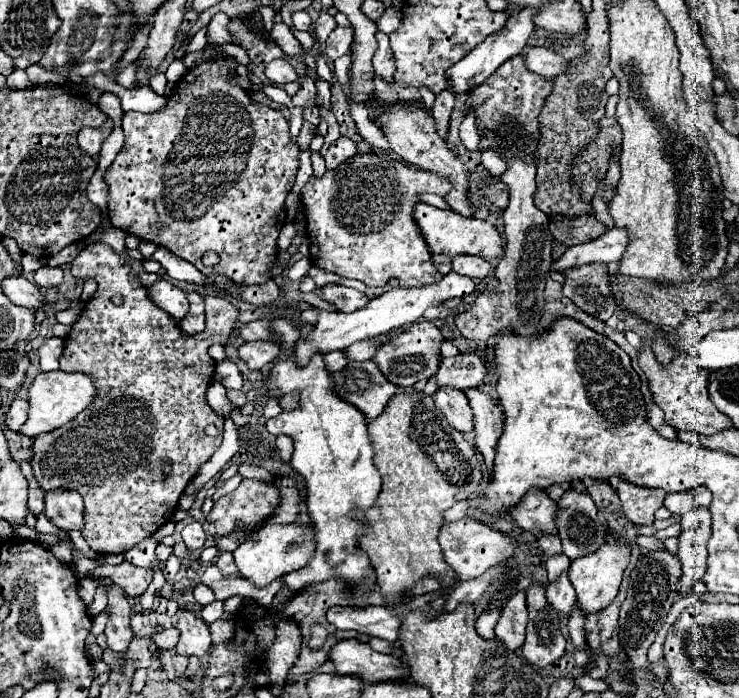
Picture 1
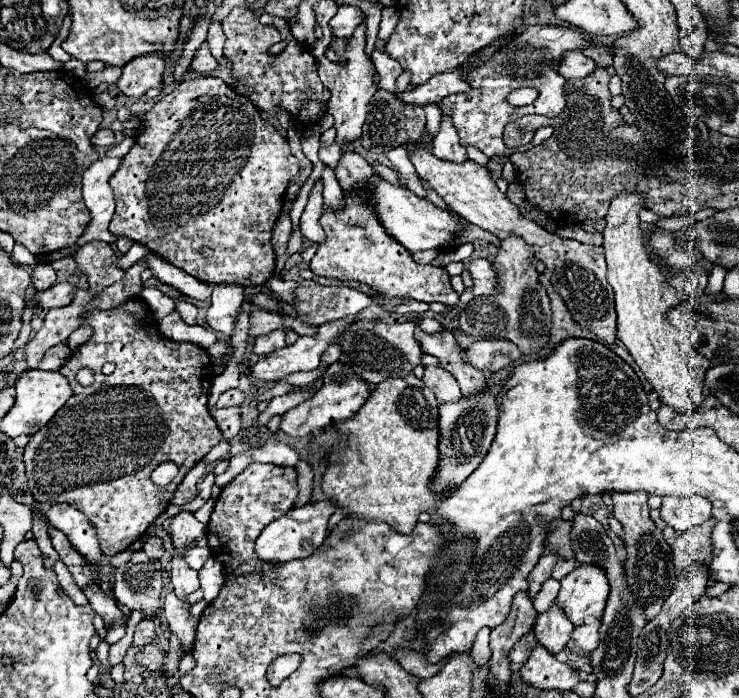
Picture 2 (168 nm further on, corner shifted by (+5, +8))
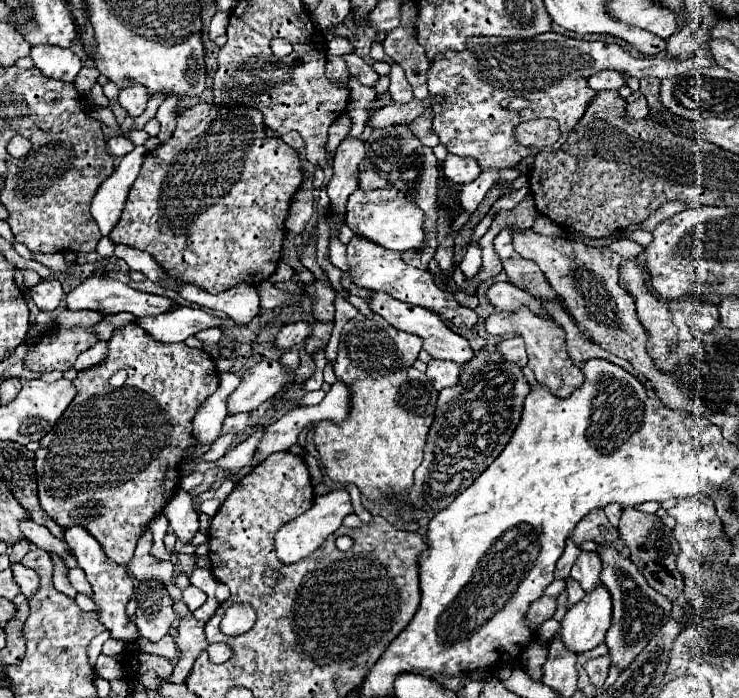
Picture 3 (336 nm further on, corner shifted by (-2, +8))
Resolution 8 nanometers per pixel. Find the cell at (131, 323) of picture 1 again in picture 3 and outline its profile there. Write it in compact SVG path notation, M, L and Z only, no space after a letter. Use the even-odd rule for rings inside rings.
M131 322L121 330L115 330L115 334L109 340L109 356L103 362L103 366L97 368L89 368L79 372L79 376L73 380L73 386L77 388L77 396L73 398L71 406L63 412L63 418L59 418L59 422L51 428L51 432L39 442L39 450L35 452L35 470L37 470L37 484L39 484L39 502L41 508L49 514L49 518L53 518L63 530L71 528L71 526L83 526L93 538L97 538L97 542L103 546L105 554L117 562L117 564L129 564L129 560L133 558L135 552L135 544L141 536L141 532L149 526L149 522L161 514L163 506L171 500L171 496L175 494L175 490L179 488L179 462L185 454L185 450L193 444L193 436L191 436L191 420L193 414L197 412L197 408L217 390L217 382L219 382L219 374L215 370L215 362L213 358L199 350L199 348L189 348L187 344L165 344L165 342L157 342L153 340L139 324ZM117 370L127 370L127 382L121 388L113 388L109 384L109 378L117 372Z

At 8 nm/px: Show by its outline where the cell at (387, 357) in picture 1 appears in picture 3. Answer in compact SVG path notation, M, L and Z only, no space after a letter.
M357 314L353 320L349 320L343 326L339 354L337 354L333 372L337 380L343 384L351 384L355 378L379 378L389 372L397 372L413 366L421 348L423 348L423 340L419 336L391 328L377 314L369 314L369 316Z

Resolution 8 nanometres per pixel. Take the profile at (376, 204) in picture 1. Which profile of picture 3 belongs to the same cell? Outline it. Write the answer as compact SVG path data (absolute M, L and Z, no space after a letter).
M353 236L351 242L347 244L347 260L351 266L349 272L349 280L355 282L361 288L373 290L373 292L385 292L389 296L393 296L395 300L401 302L409 302L413 306L423 306L435 314L439 314L443 320L449 320L451 324L455 324L457 328L473 328L477 324L477 314L469 308L463 308L459 302L455 302L451 292L443 292L435 286L433 282L433 274L427 270L417 270L409 264L405 264L401 260L399 252L391 252L387 248L381 248L365 238Z

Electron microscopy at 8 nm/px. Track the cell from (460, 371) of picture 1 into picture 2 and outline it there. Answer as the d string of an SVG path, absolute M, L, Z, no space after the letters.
M478 340L464 350L464 360L478 370L496 372L504 366L512 366L520 360L520 350L508 340Z

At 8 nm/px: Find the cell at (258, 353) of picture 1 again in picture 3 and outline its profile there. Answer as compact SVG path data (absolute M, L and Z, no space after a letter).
M303 320L287 324L287 326L281 328L281 332L279 332L277 340L275 340L275 346L281 348L281 350L291 350L291 348L299 346L301 342L305 342L309 334L311 334L311 328Z

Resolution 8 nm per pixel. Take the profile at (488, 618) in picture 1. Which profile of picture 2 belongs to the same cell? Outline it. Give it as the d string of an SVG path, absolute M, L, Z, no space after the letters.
M482 628L478 634L476 634L476 640L474 640L474 646L472 646L472 658L476 664L486 664L490 660L490 646L488 646L488 634L490 630L488 628Z

